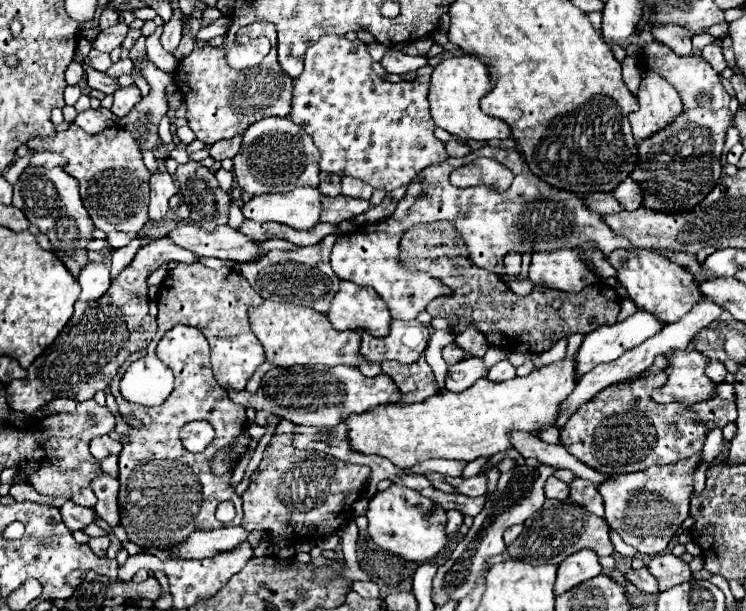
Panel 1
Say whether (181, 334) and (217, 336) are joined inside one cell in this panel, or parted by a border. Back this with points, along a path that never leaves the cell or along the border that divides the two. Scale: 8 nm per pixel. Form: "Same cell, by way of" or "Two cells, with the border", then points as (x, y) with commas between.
Two cells, with the border (155, 354), (160, 339), (172, 327), (184, 324), (199, 329), (209, 343), (213, 376), (222, 389), (230, 392)

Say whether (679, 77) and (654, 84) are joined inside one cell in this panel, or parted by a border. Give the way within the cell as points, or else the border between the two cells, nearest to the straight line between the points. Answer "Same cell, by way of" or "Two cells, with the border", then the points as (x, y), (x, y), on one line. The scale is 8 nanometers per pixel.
Two cells, with the border (675, 120), (683, 110), (683, 103), (678, 91), (657, 70), (649, 68), (649, 66), (643, 66)

